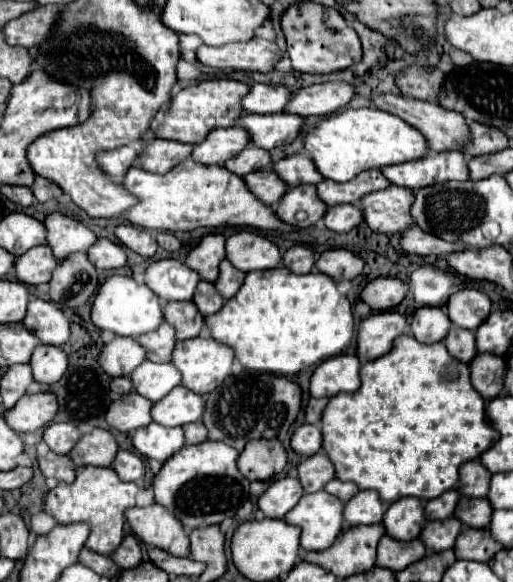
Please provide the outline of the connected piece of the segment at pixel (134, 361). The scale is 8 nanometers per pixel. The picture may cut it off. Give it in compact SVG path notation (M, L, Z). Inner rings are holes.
M115 337L113 341L105 343L99 353L99 365L111 377L131 375L143 359L145 351L133 337Z

